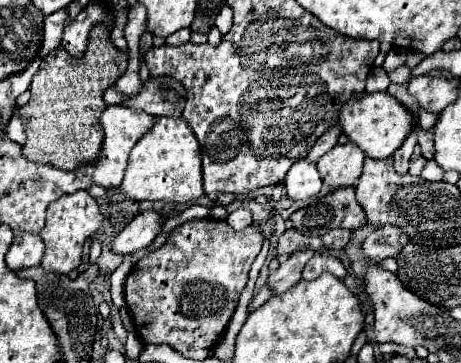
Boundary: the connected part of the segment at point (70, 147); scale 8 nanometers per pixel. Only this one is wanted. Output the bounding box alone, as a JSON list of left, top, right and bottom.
[18,23,128,169]

